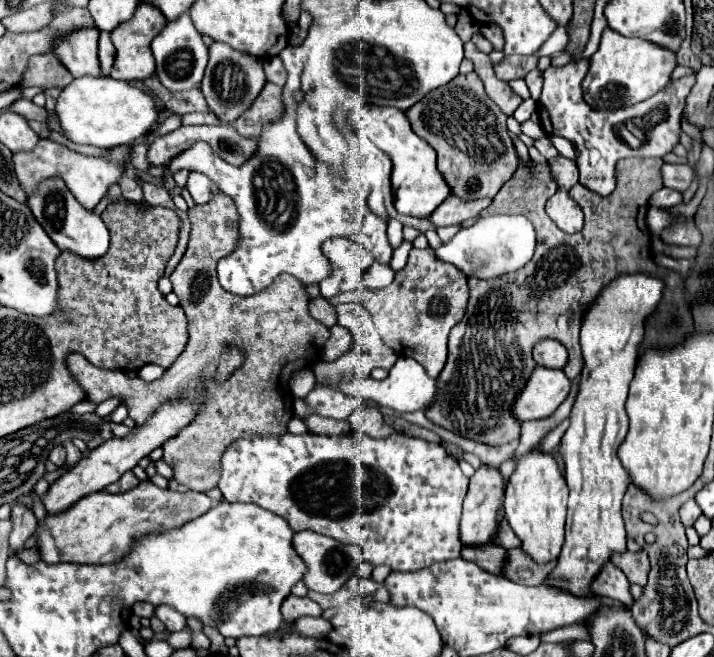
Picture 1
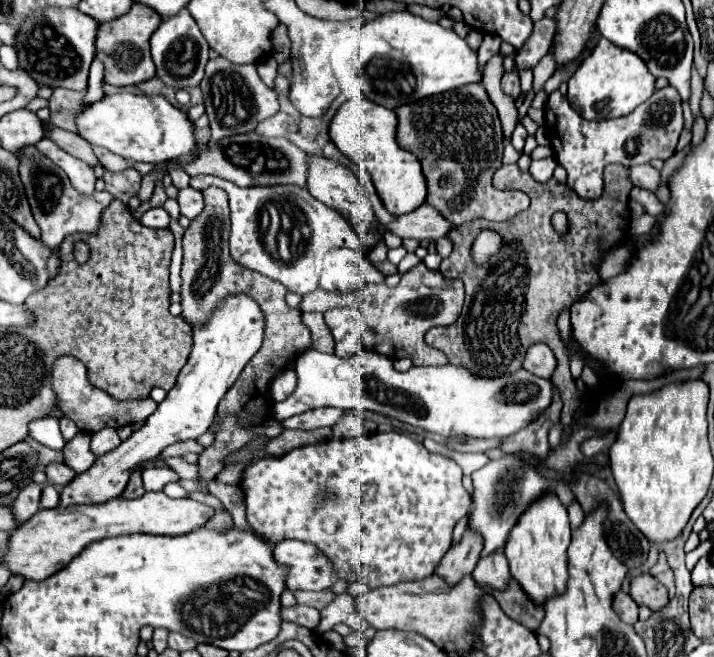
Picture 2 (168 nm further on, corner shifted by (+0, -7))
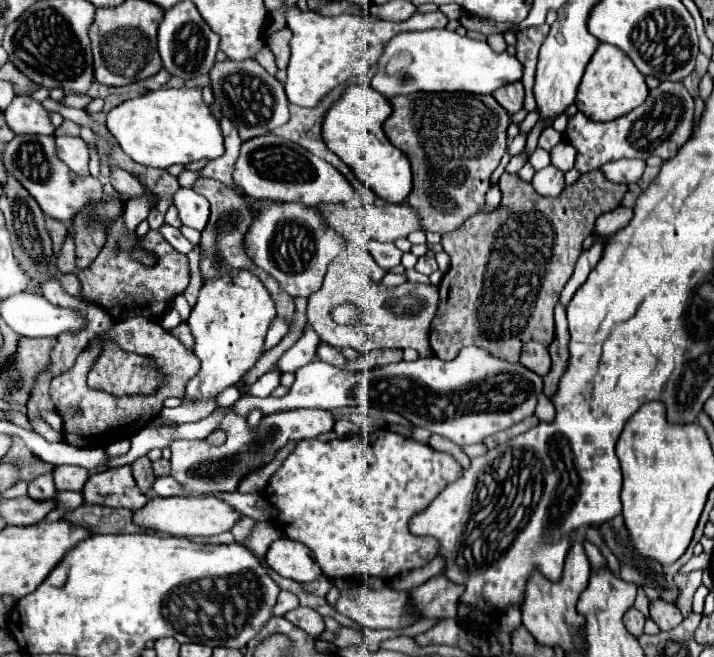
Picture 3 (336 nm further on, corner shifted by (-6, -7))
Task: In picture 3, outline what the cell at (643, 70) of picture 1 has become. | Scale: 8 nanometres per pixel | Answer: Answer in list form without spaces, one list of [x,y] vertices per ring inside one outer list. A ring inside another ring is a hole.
[[[600,43],[590,63],[586,65],[582,83],[576,93],[576,107],[592,121],[612,121],[644,103],[646,95],[648,87],[644,83],[644,75],[634,67],[632,59],[628,59],[628,55],[622,53],[618,47]]]

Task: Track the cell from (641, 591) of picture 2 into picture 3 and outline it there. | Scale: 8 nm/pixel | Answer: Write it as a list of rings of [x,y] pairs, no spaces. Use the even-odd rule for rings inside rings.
[[[662,599],[650,603],[650,617],[660,627],[660,631],[670,631],[676,625],[680,625],[682,619],[684,619],[682,613],[680,613],[680,609],[676,605],[666,603]]]

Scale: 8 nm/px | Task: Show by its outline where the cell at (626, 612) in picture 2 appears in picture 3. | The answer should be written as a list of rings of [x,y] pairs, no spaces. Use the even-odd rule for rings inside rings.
[[[628,609],[626,613],[624,613],[624,627],[630,631],[630,635],[634,635],[636,639],[644,633],[644,621],[646,621],[646,617],[638,611],[638,609]]]

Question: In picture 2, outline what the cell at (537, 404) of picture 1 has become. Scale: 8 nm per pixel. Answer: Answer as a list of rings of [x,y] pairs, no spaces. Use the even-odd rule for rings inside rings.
[[[308,349],[296,359],[294,371],[298,375],[298,387],[294,395],[290,395],[286,401],[280,401],[272,407],[272,415],[278,421],[284,421],[286,417],[292,417],[292,415],[316,409],[316,407],[338,407],[344,411],[358,411],[358,413],[374,411],[374,413],[404,421],[408,425],[446,435],[446,437],[462,437],[462,435],[510,437],[518,433],[520,429],[528,427],[532,421],[536,421],[554,401],[552,381],[538,377],[526,369],[516,371],[516,375],[506,375],[504,379],[480,379],[472,375],[470,371],[464,371],[464,367],[452,367],[450,363],[444,367],[410,367],[408,371],[400,373],[392,367],[392,359],[370,349],[360,349],[352,359],[342,359],[336,355]]]

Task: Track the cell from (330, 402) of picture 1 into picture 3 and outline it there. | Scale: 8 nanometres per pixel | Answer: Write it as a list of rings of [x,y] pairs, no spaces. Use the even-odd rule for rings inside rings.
[[[232,407],[222,409],[222,423],[218,429],[226,433],[226,441],[222,445],[210,445],[206,439],[176,439],[170,443],[170,475],[190,493],[226,493],[236,491],[240,481],[252,471],[268,465],[280,449],[284,449],[290,441],[314,439],[320,433],[328,433],[334,429],[334,417],[330,411],[322,409],[288,409],[280,413],[264,415],[256,429],[246,423],[246,417],[234,413]]]

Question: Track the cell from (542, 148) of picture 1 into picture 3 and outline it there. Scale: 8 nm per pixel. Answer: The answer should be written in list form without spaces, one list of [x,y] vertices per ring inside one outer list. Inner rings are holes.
[[[548,165],[540,171],[536,171],[536,175],[532,179],[532,187],[542,197],[558,197],[562,193],[562,189],[566,187],[564,173],[560,169],[556,169],[554,165]]]

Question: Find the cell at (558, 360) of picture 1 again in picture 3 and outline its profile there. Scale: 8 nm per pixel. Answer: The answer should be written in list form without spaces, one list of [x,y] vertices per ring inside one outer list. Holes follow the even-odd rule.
[[[528,341],[522,347],[520,363],[524,367],[528,367],[530,371],[534,371],[536,375],[544,377],[550,371],[550,355],[548,355],[548,349],[542,343],[538,343],[538,341]]]

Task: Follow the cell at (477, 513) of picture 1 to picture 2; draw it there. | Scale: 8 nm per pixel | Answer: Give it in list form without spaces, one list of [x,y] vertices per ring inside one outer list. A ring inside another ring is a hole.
[[[468,527],[462,539],[444,555],[444,559],[440,561],[434,573],[448,579],[448,583],[460,581],[462,575],[468,575],[474,571],[482,549],[484,549],[484,539],[480,537],[480,533]]]

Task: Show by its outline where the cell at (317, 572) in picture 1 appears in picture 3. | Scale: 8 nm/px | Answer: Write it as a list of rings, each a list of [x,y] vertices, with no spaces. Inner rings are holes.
[[[292,539],[274,541],[266,553],[266,563],[282,577],[298,583],[308,583],[322,575],[322,569],[314,563],[308,547]]]

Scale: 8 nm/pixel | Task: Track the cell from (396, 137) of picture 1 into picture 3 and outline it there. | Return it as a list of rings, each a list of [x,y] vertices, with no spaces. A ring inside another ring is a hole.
[[[368,83],[348,85],[342,97],[326,111],[322,139],[378,197],[388,203],[404,203],[412,191],[410,161],[384,135],[382,123],[390,117],[390,101]]]

